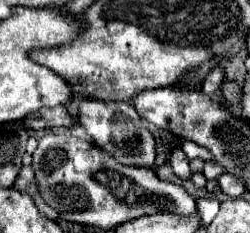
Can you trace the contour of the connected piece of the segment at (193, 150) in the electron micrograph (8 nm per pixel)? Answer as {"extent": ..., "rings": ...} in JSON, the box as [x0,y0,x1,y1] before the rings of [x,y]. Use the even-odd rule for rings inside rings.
{"extent":[181,141,215,163],"rings":[[[184,141],[181,145],[181,149],[183,149],[190,160],[194,158],[202,158],[204,161],[215,163],[215,159],[213,159],[212,154],[207,149],[192,141]]]}

